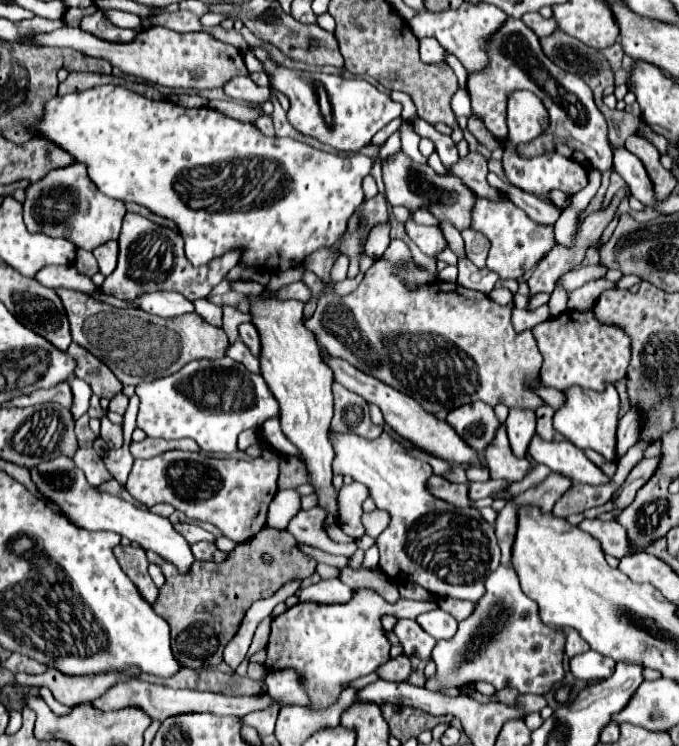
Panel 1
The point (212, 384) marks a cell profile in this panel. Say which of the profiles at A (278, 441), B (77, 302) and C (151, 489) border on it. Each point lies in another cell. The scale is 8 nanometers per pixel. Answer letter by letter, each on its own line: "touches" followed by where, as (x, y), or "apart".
A: touches (267, 419)
B: touches (180, 368)
C: touches (209, 453)

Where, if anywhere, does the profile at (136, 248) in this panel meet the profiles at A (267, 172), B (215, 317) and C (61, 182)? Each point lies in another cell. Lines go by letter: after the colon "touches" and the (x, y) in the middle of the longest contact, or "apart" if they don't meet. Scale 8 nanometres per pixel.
A: touches (191, 261)
B: touches (200, 298)
C: touches (121, 226)

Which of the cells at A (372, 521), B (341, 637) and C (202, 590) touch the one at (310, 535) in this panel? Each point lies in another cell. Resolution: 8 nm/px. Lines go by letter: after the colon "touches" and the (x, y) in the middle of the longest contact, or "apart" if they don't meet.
A: apart
B: apart
C: touches (293, 536)

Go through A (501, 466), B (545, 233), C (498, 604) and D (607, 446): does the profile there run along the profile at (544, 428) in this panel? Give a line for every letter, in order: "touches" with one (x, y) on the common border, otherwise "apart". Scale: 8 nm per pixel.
A: apart
B: apart
C: apart
D: touches (556, 429)

